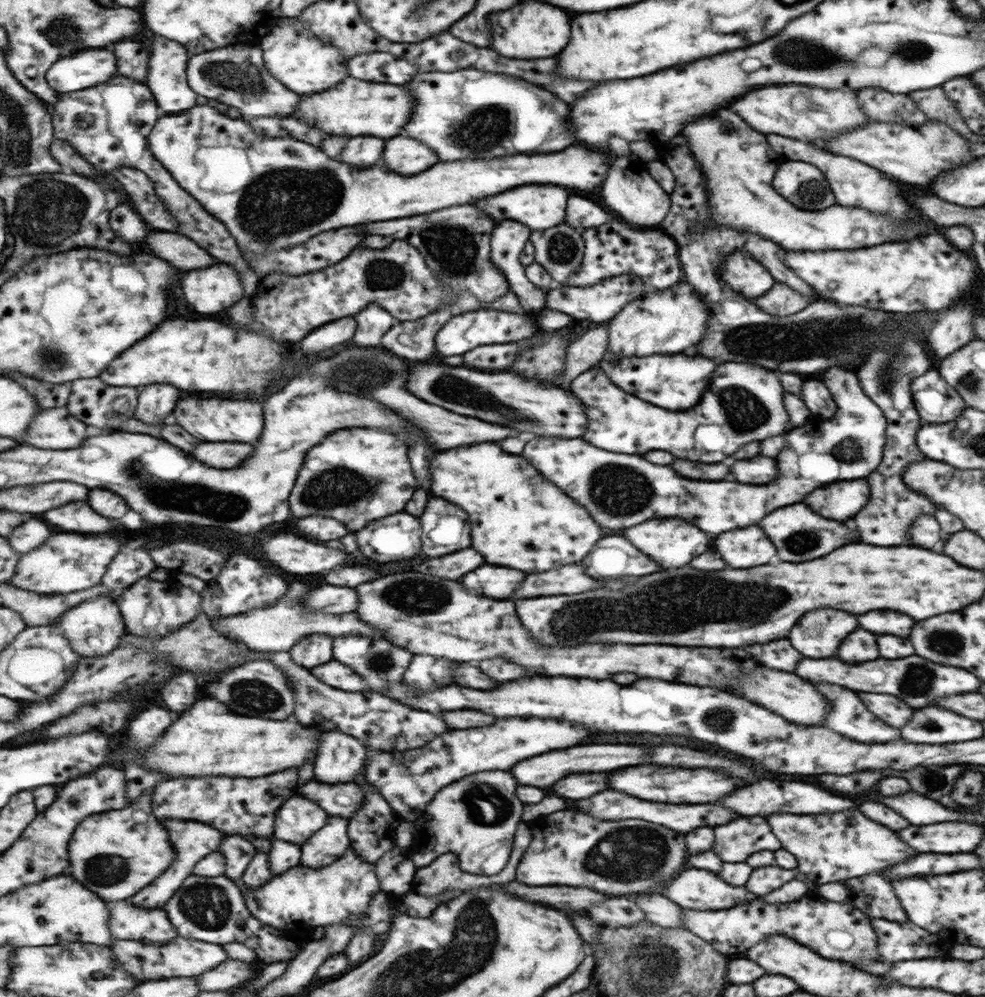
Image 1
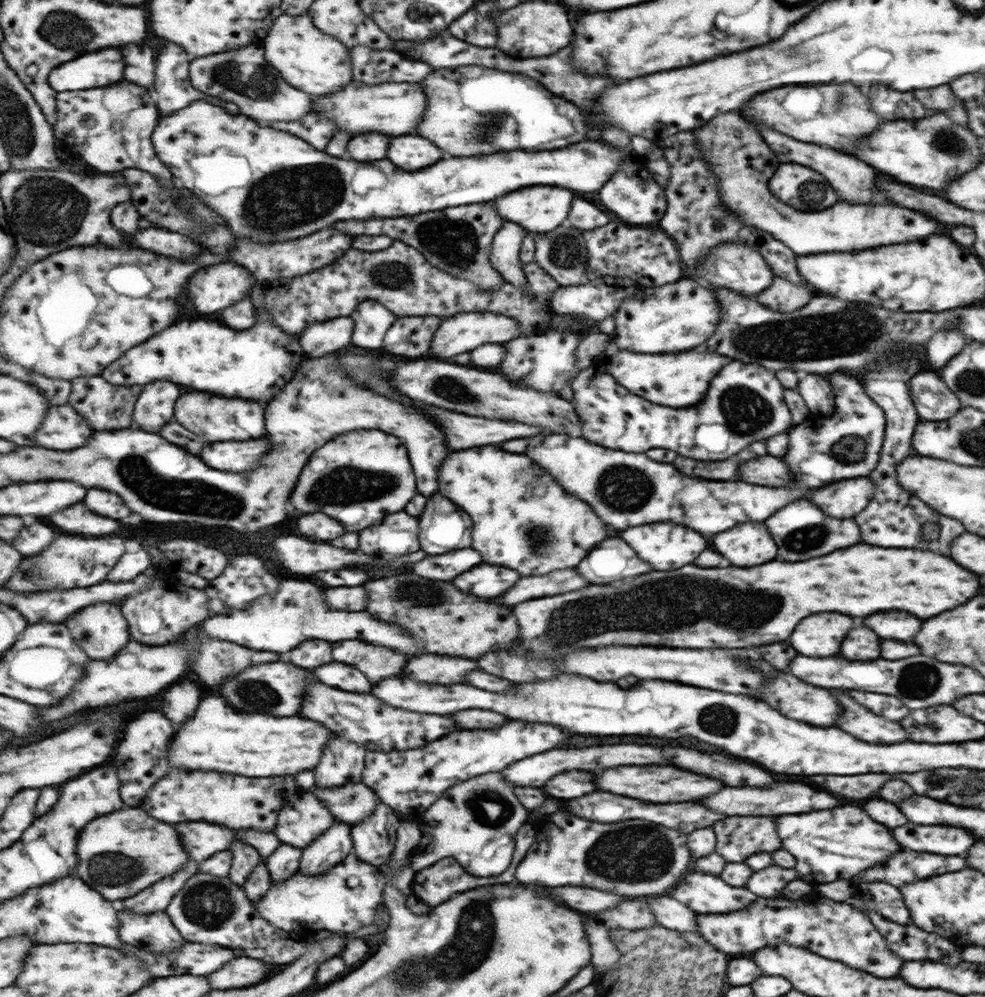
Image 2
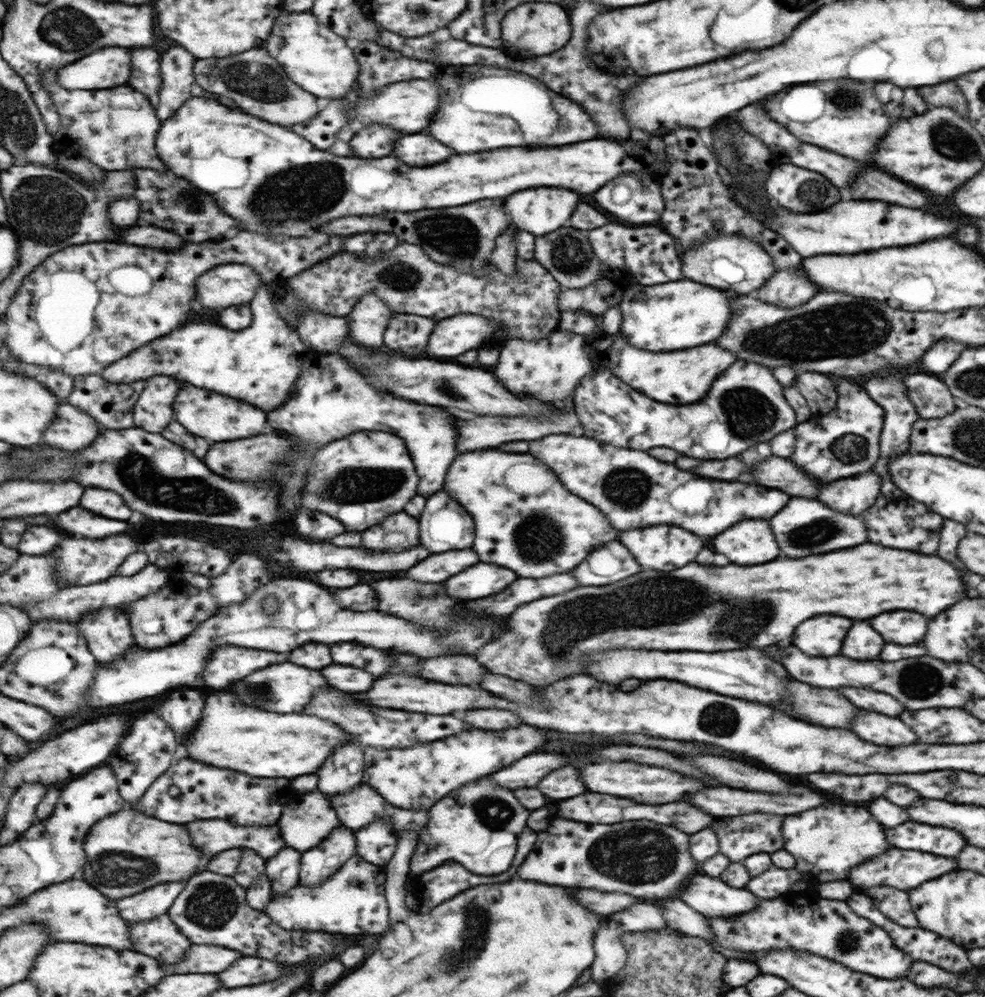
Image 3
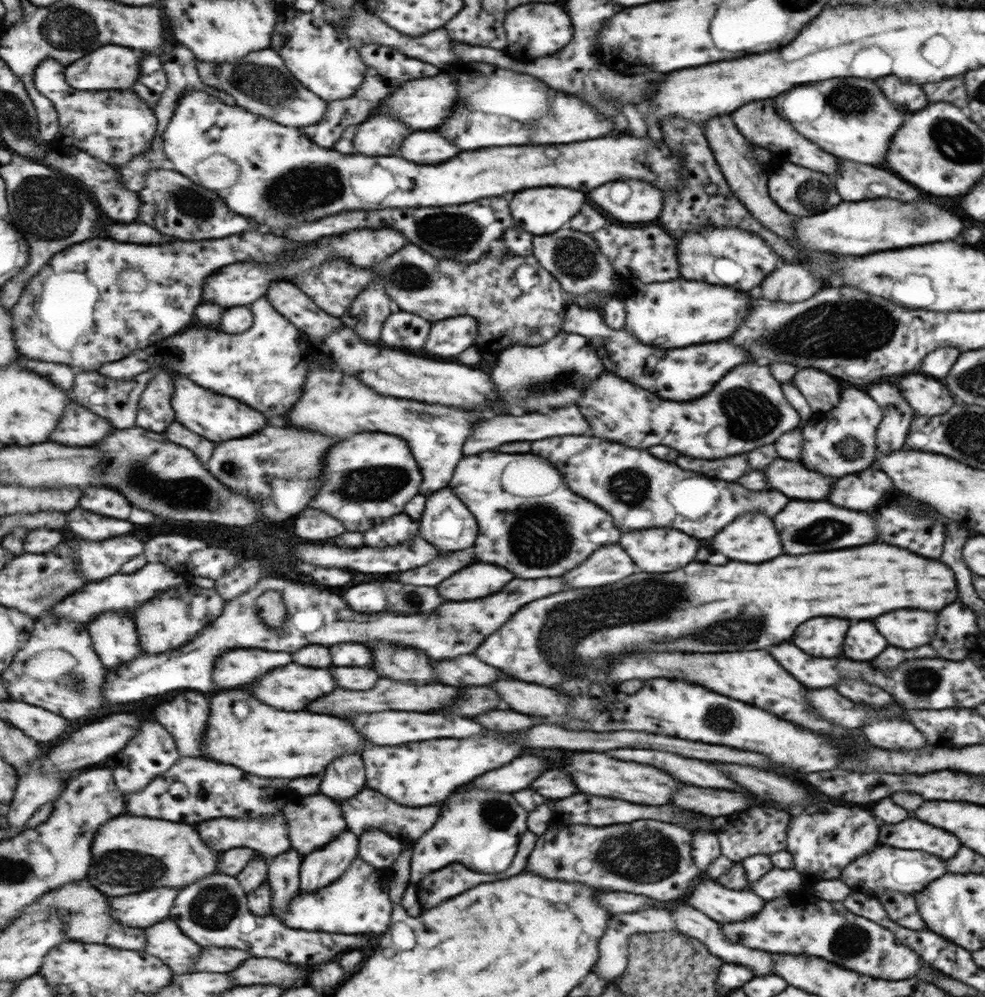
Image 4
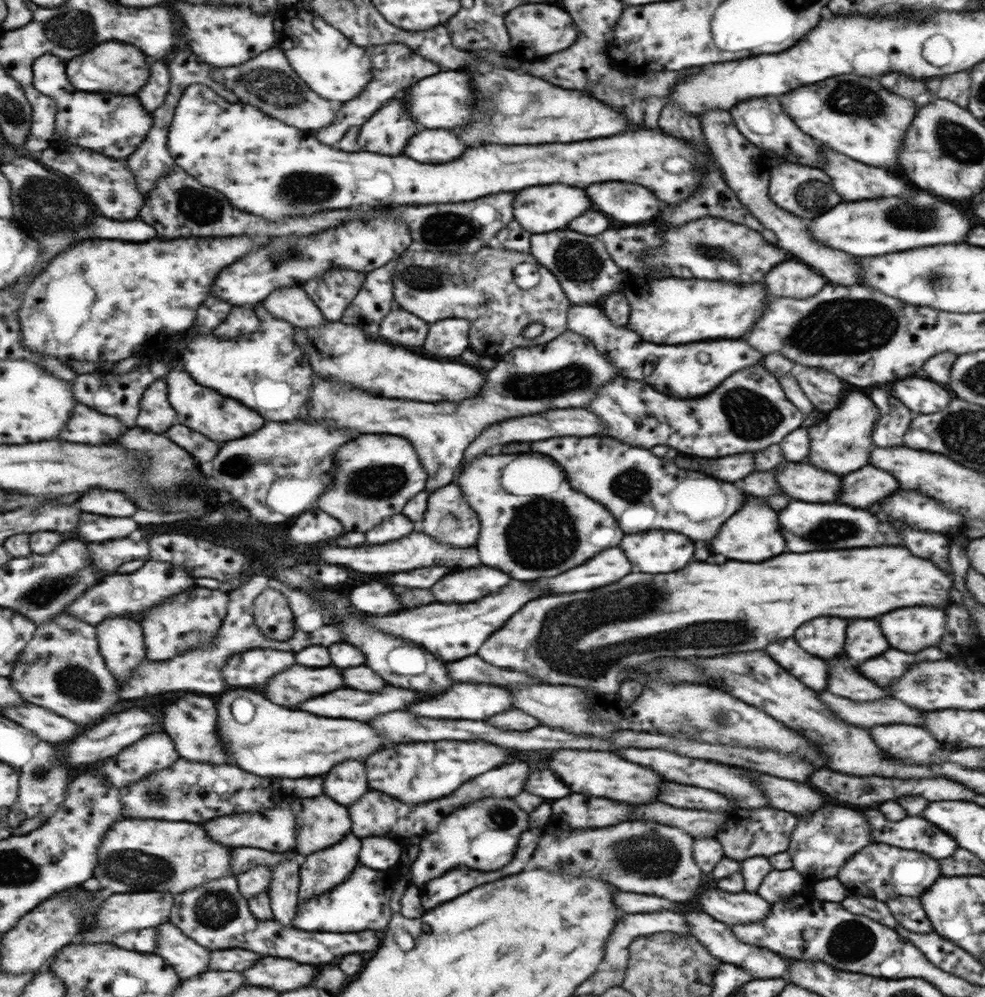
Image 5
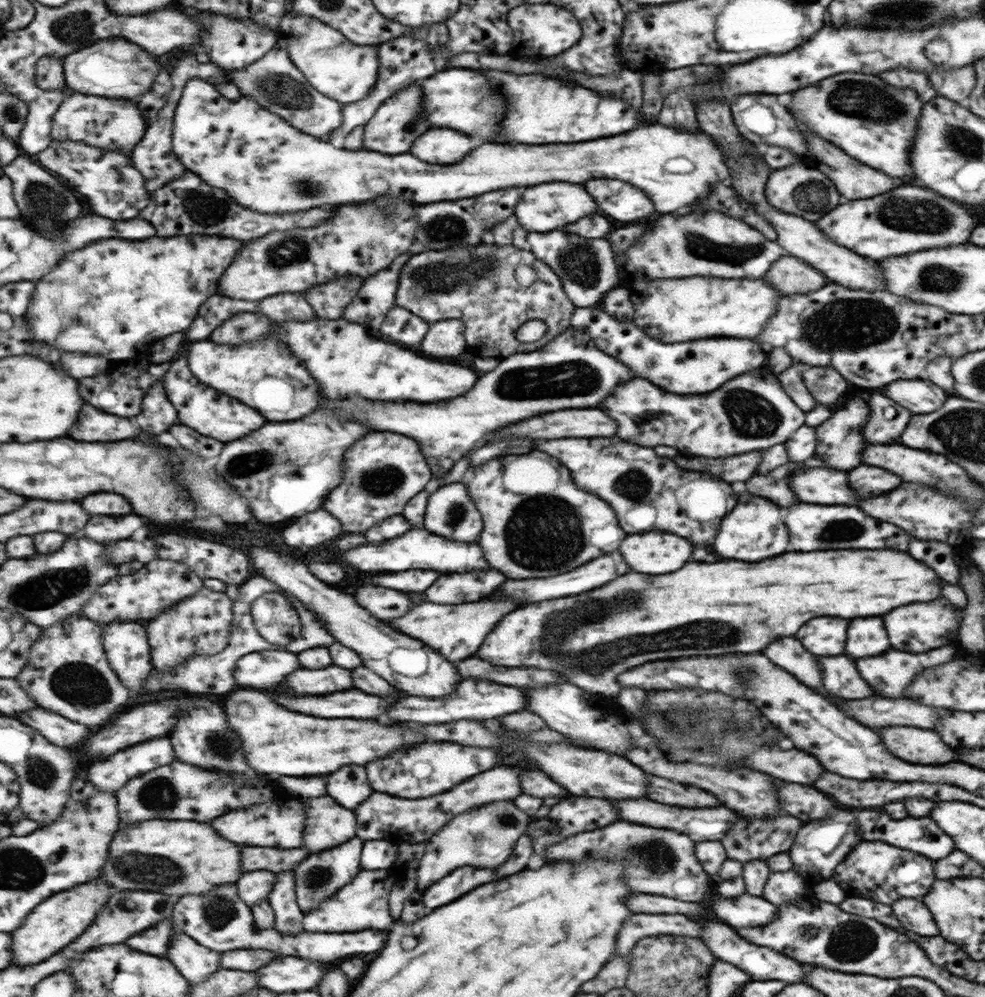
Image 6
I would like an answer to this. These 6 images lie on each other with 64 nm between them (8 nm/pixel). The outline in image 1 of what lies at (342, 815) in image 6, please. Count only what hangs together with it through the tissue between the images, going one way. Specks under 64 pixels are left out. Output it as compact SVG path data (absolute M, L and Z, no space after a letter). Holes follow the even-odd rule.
M295 796L279 810L274 836L303 847L313 834L327 826L329 816L313 799Z

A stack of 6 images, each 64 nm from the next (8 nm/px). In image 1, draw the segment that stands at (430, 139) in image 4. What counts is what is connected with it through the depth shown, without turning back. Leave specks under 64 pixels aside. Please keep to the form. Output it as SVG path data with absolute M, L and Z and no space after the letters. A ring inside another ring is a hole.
M395 135L387 140L382 153L387 158L381 158L383 162L379 163L391 166L399 174L417 174L437 162L435 151L417 139Z

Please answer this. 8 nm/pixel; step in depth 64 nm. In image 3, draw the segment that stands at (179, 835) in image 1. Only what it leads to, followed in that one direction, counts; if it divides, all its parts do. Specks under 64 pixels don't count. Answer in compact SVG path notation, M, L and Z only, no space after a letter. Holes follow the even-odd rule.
M227 820L195 822L195 826L191 826L191 834L195 834L195 842L203 846L203 852L207 856L231 848L249 848L269 860L288 848L278 823L269 826L243 826ZM165 882L139 894L116 901L119 914L128 922L149 922L168 914L186 882Z

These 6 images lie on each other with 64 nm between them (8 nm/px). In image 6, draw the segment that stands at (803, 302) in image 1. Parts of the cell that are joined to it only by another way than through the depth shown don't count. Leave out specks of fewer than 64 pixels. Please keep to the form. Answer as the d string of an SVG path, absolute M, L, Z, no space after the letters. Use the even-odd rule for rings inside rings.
M785 252L771 266L763 279L770 282L771 286L775 286L783 297L808 294L827 283L827 278L818 270Z

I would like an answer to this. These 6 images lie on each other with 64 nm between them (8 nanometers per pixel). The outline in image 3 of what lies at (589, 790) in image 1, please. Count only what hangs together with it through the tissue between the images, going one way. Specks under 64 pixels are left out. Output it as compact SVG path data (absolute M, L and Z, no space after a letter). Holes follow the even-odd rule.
M563 766L557 770L547 772L539 782L537 782L537 790L547 796L547 798L555 798L555 800L565 800L571 796L581 794L585 788L581 786L581 782L577 780L577 770L571 766Z

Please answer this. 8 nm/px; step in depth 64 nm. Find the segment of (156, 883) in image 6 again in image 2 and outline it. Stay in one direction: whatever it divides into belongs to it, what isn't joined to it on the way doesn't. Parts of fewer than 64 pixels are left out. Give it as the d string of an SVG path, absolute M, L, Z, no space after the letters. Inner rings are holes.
M143 808L119 810L115 814L109 814L107 818L99 818L99 822L91 821L81 832L78 854L80 865L76 869L76 876L99 891L105 899L118 904L138 895L155 882L181 872L189 864L189 852L183 846L177 828L173 824L155 820Z

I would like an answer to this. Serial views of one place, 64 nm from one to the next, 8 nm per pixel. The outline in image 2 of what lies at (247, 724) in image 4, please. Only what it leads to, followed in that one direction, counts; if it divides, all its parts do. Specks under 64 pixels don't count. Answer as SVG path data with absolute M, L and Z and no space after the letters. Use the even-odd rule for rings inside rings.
M209 696L201 702L193 722L179 728L171 760L191 770L219 770L251 778L291 776L317 768L325 748L335 736L337 732L309 718L249 714L231 706L223 696Z

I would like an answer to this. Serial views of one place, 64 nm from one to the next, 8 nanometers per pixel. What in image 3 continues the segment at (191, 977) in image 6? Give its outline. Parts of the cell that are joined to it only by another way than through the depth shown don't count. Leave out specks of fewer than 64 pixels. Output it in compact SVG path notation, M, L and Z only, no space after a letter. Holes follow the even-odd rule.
M168 914L149 922L128 922L131 939L138 943L135 950L141 951L165 964L179 964L191 950L193 943L182 933L177 923Z

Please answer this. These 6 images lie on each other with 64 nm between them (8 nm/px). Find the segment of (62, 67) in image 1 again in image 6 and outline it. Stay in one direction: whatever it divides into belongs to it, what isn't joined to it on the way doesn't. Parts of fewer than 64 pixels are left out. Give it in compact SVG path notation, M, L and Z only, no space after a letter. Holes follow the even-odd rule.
M109 38L75 51L63 58L63 70L66 85L81 94L105 96L107 98L125 98L138 102L141 94L149 92L159 76L163 64L155 60L141 46L125 38Z

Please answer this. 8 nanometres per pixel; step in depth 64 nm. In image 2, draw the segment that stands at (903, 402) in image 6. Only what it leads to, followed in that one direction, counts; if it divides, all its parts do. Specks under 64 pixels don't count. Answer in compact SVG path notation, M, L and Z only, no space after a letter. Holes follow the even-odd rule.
M921 371L911 377L910 396L915 398L923 421L944 421L953 417L961 408L958 396L953 394L937 372Z

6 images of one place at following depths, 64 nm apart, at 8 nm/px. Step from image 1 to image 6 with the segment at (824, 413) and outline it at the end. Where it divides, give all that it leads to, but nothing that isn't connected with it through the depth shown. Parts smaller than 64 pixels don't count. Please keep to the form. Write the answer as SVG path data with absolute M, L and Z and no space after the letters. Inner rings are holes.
M831 366L807 367L801 376L809 394L815 398L815 404L825 404L832 410L836 407L835 402L839 395L851 388Z

